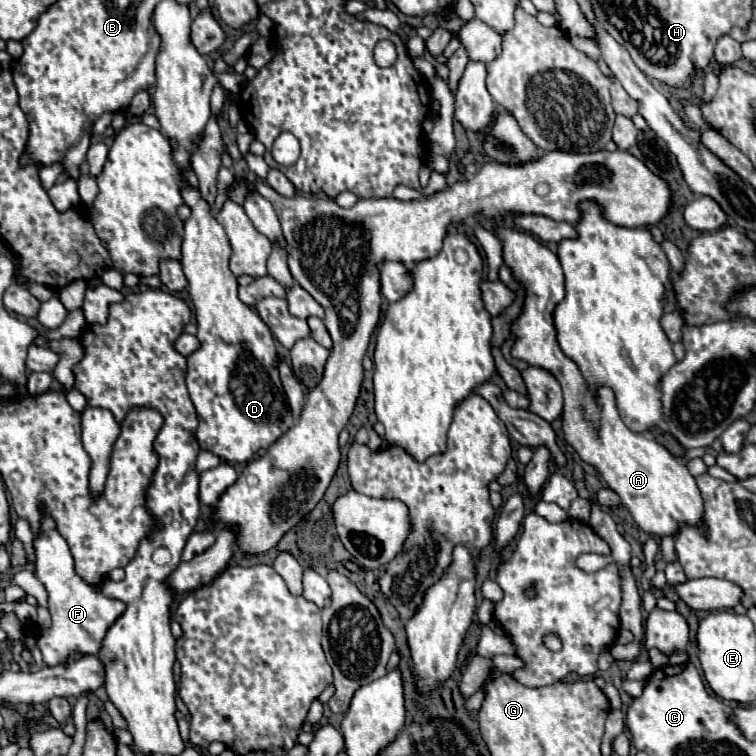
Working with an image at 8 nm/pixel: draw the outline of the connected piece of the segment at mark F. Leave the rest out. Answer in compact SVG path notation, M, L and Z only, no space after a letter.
M41 504L43 508L43 518L39 520L39 526L41 526L41 532L35 536L33 540L33 548L35 548L35 574L37 578L43 582L45 590L47 590L47 596L49 596L49 612L51 612L51 628L41 632L39 638L37 638L37 646L43 654L43 662L47 666L57 666L61 664L69 654L73 652L81 652L81 654L97 654L99 648L101 648L101 642L103 642L103 636L105 632L109 630L109 626L113 624L115 618L119 618L125 610L125 604L119 602L119 600L109 600L105 598L101 592L95 592L87 582L83 582L77 574L75 574L75 568L73 568L73 556L69 552L69 546L67 542L63 540L63 536L57 532L57 524L55 520L47 514L45 506Z

